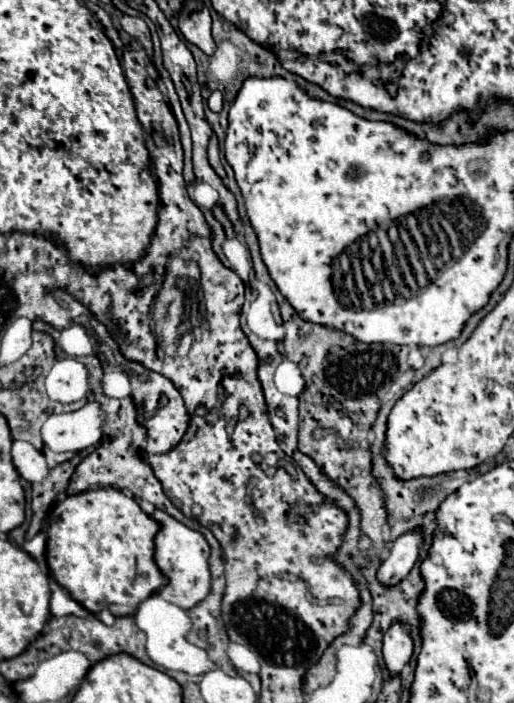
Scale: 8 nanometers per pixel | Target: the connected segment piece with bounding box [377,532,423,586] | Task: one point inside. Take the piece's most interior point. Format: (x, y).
(404, 552)

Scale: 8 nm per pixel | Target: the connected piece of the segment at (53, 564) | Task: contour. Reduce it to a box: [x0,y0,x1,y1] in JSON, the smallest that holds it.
[47,488,167,616]

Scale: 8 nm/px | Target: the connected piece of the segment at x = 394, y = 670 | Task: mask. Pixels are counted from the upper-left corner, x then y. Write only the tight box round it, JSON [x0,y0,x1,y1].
[383,624,413,676]

